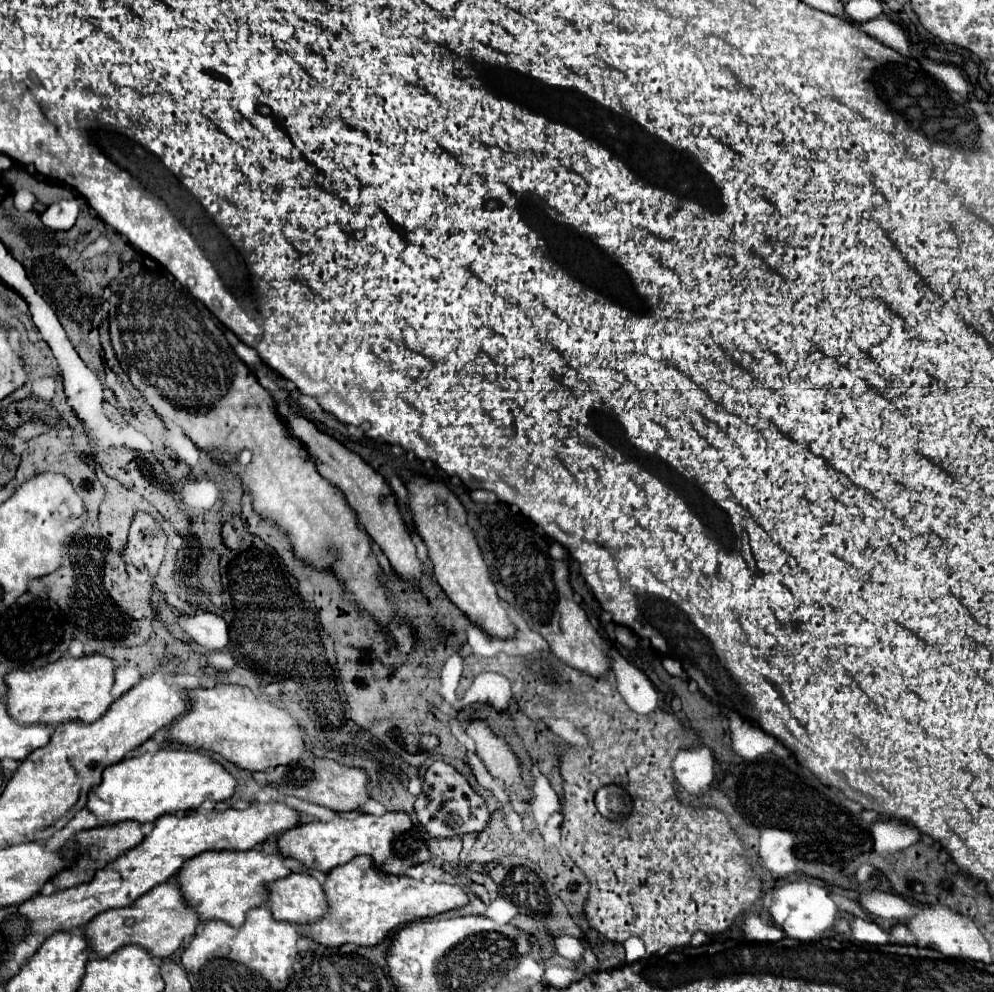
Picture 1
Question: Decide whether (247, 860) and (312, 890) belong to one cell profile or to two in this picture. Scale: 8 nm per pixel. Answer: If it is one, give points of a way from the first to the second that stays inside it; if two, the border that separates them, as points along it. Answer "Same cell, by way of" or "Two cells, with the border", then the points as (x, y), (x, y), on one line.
Two cells, with the border (268, 905), (267, 884), (272, 884), (272, 881), (283, 879), (284, 877), (287, 877), (291, 872)

